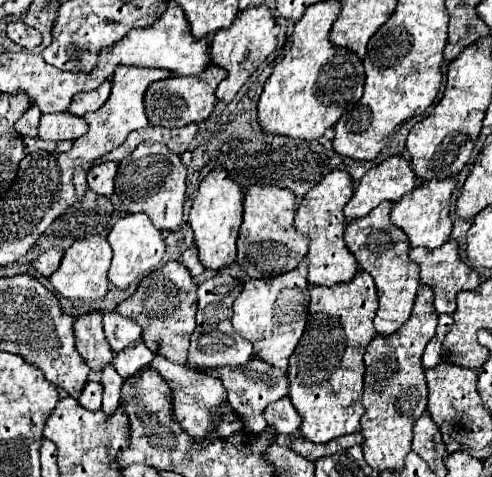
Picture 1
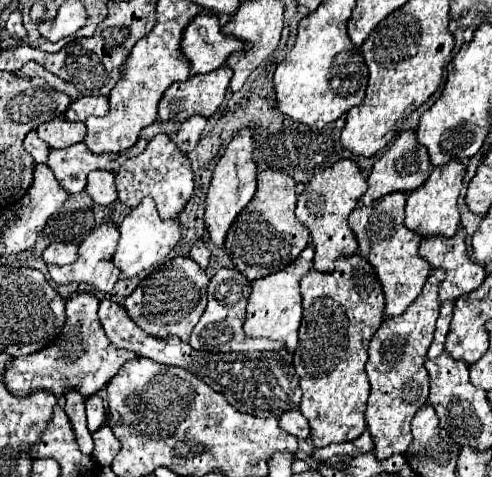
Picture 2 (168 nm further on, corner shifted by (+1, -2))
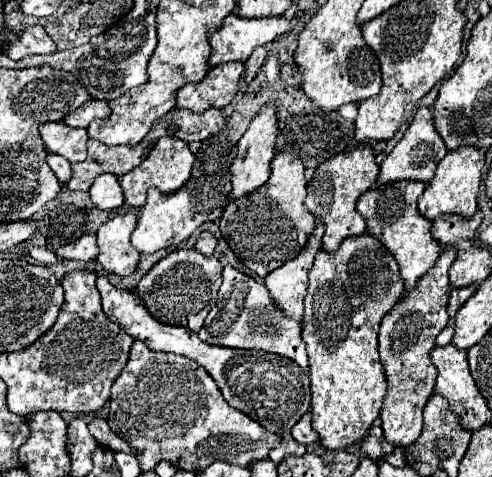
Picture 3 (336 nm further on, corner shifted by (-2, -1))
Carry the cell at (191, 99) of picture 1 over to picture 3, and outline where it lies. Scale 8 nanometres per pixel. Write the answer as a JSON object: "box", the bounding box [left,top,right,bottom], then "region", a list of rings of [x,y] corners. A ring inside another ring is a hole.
{"box":[176,63,242,113],"region":[[[224,63],[212,67],[200,83],[188,83],[176,91],[176,107],[192,113],[204,113],[210,107],[224,109],[238,91],[242,63]]]}

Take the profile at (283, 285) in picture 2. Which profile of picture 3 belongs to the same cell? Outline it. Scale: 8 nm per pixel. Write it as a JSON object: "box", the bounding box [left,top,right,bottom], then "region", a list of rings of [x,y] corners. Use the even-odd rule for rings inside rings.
{"box":[264,223,324,321],"region":[[[318,223],[306,247],[300,251],[300,255],[288,261],[286,265],[282,265],[280,269],[272,271],[264,279],[264,285],[268,287],[274,305],[286,317],[292,317],[294,321],[302,321],[304,295],[306,295],[306,285],[308,285],[308,269],[312,267],[314,255],[320,251],[322,237],[324,237],[324,225]]]}

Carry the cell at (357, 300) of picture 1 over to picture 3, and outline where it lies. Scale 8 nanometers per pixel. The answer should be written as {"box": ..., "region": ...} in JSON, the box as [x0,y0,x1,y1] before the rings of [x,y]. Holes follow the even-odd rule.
{"box":[302,233,402,449],"region":[[[366,233],[344,239],[334,255],[320,251],[314,259],[304,299],[302,339],[310,359],[312,427],[328,449],[358,443],[378,419],[386,393],[378,357],[378,325],[400,301],[402,291],[396,259]]]}

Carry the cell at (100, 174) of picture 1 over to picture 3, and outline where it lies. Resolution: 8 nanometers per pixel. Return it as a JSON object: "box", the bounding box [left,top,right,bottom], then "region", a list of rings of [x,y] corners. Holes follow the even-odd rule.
{"box":[90,173,124,209],"region":[[[102,173],[90,187],[90,199],[98,209],[118,209],[124,203],[118,179],[112,173]]]}

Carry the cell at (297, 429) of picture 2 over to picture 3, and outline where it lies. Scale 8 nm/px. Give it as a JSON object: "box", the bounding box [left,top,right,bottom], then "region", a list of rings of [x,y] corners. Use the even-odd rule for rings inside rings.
{"box":[292,413,318,445],"region":[[[304,413],[304,417],[300,417],[300,421],[292,427],[292,437],[302,443],[302,445],[310,445],[310,443],[316,443],[318,441],[318,433],[312,429],[310,425],[312,421],[312,415],[310,413]]]}

